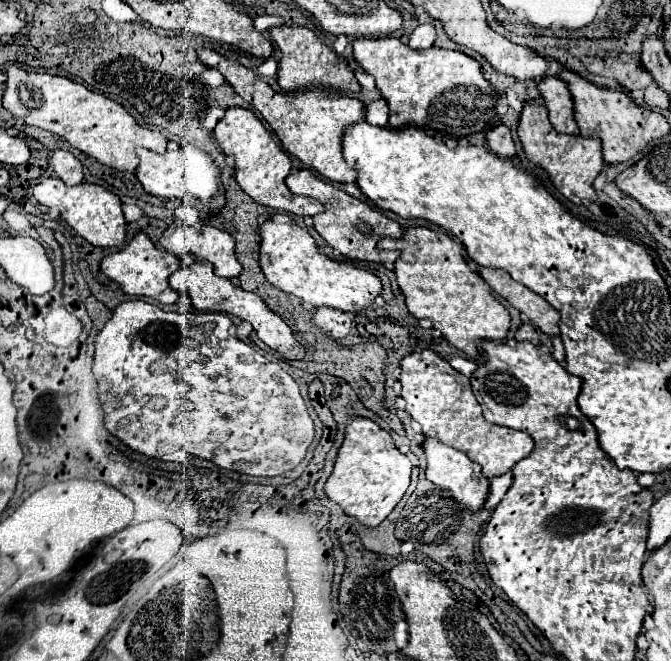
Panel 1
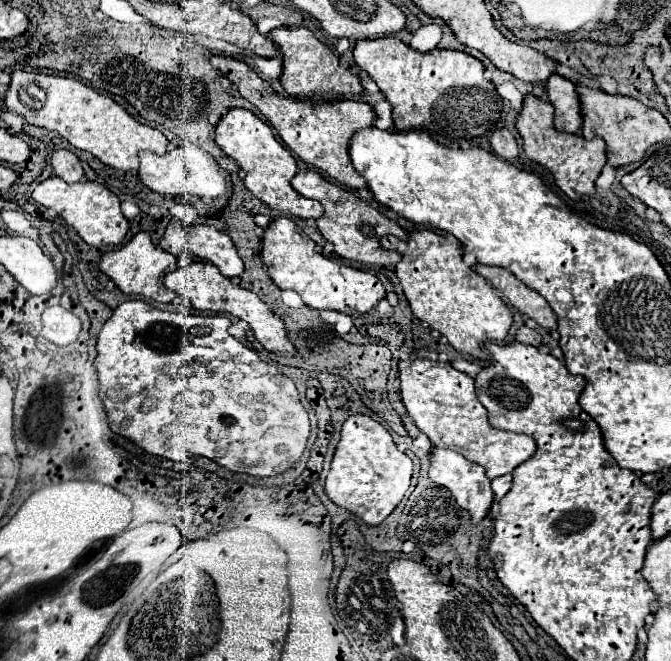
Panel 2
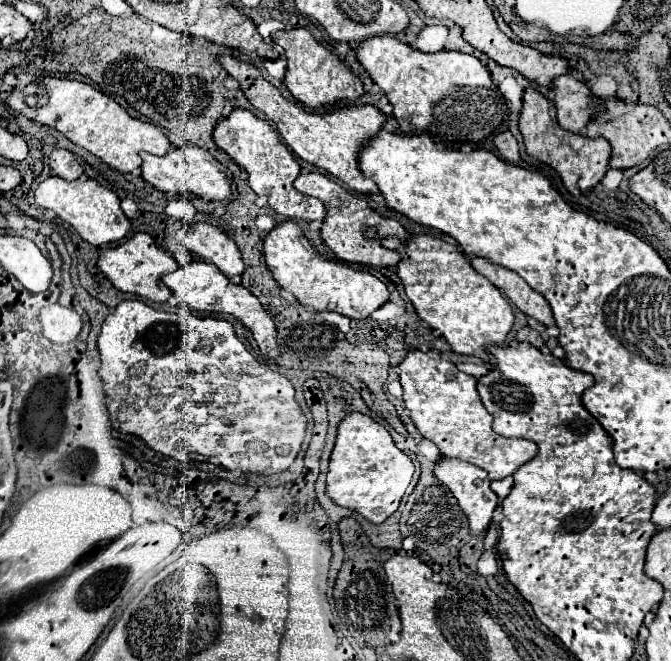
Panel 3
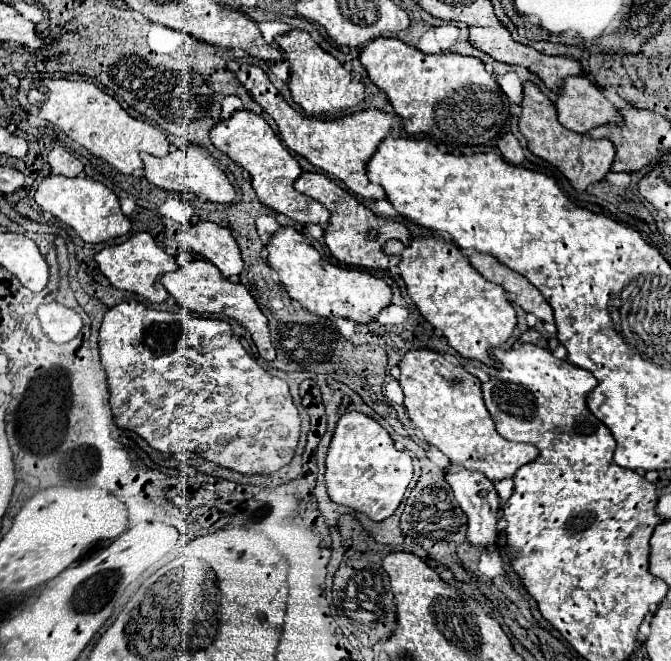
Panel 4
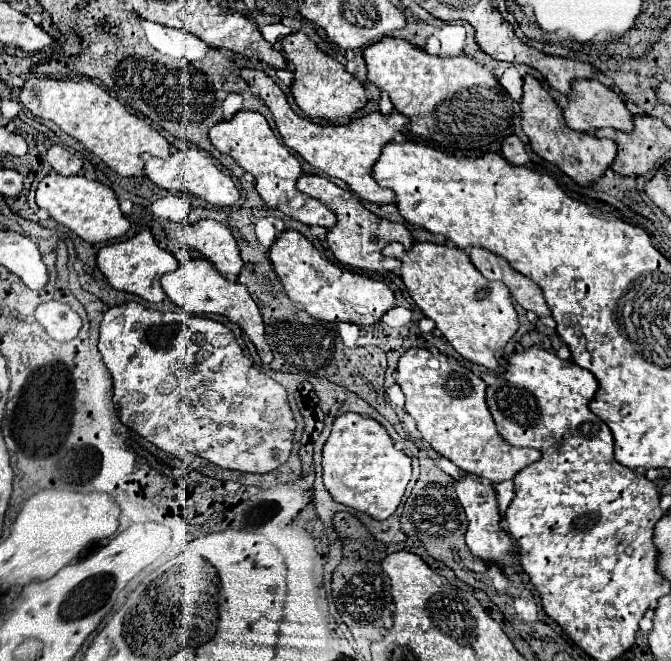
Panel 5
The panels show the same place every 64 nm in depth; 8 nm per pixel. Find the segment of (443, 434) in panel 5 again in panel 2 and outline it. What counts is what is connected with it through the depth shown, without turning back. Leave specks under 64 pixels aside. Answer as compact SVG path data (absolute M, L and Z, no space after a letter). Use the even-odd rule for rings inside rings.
M416 352L414 358L398 362L398 374L400 374L398 376L400 378L400 396L402 396L402 402L404 402L410 418L414 420L414 424L432 440L432 444L436 448L454 450L454 452L462 454L466 460L472 460L472 462L484 466L490 480L514 472L516 466L520 466L522 462L526 462L536 452L536 442L530 436L526 436L526 434L500 432L500 430L492 428L490 422L488 422L486 408L476 398L474 378L470 378L468 374L458 372L448 362L440 362L438 360L438 354L432 354L432 352L428 352L428 354L426 352Z

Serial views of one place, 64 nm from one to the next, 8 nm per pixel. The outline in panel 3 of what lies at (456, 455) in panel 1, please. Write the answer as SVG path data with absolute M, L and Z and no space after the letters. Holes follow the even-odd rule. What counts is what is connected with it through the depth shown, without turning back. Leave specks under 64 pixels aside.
M442 458L436 464L434 476L452 490L452 494L458 500L460 508L464 510L464 514L470 520L470 534L472 536L484 536L488 532L490 524L492 524L492 514L494 514L494 510L498 506L498 496L490 488L488 474L482 468L476 468L474 464L468 464L468 462L462 462L462 460L454 460L454 458Z

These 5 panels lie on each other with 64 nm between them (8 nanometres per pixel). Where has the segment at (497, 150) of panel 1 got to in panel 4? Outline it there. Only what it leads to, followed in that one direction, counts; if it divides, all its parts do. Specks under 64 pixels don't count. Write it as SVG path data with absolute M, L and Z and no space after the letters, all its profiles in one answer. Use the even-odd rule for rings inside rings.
M504 134L498 142L498 150L510 164L522 164L524 162L524 150L514 134Z

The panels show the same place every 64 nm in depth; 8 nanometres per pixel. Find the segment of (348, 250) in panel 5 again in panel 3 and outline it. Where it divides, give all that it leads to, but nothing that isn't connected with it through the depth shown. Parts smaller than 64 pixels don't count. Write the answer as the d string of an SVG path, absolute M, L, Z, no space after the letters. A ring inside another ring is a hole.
M310 172L310 174L300 174L294 180L294 188L306 196L314 196L318 198L326 210L328 216L322 224L322 240L328 244L328 248L344 262L350 264L362 264L362 266L370 266L370 268L388 268L400 262L400 254L386 250L382 246L382 240L388 236L398 236L402 242L408 240L408 232L404 230L404 226L398 220L392 218L384 218L378 212L374 212L366 200L362 200L362 196L342 188L340 184L332 182L328 176L320 174L320 172Z

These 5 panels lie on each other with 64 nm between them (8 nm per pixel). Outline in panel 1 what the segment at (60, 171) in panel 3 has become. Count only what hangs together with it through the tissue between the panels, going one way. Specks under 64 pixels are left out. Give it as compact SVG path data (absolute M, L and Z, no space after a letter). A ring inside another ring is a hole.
M56 150L52 154L52 166L54 166L54 174L58 178L62 178L68 186L82 182L82 178L84 178L82 176L82 162L66 150Z

